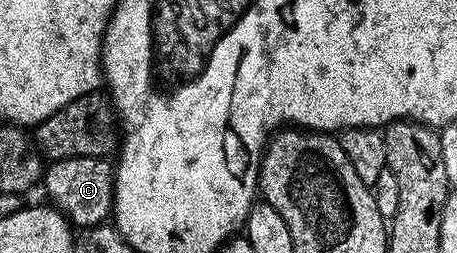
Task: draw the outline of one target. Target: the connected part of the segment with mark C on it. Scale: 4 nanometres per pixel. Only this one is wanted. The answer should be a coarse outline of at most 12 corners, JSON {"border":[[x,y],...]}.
{"border":[[60,158],[41,190],[72,227],[108,221],[115,171],[107,158]]}

